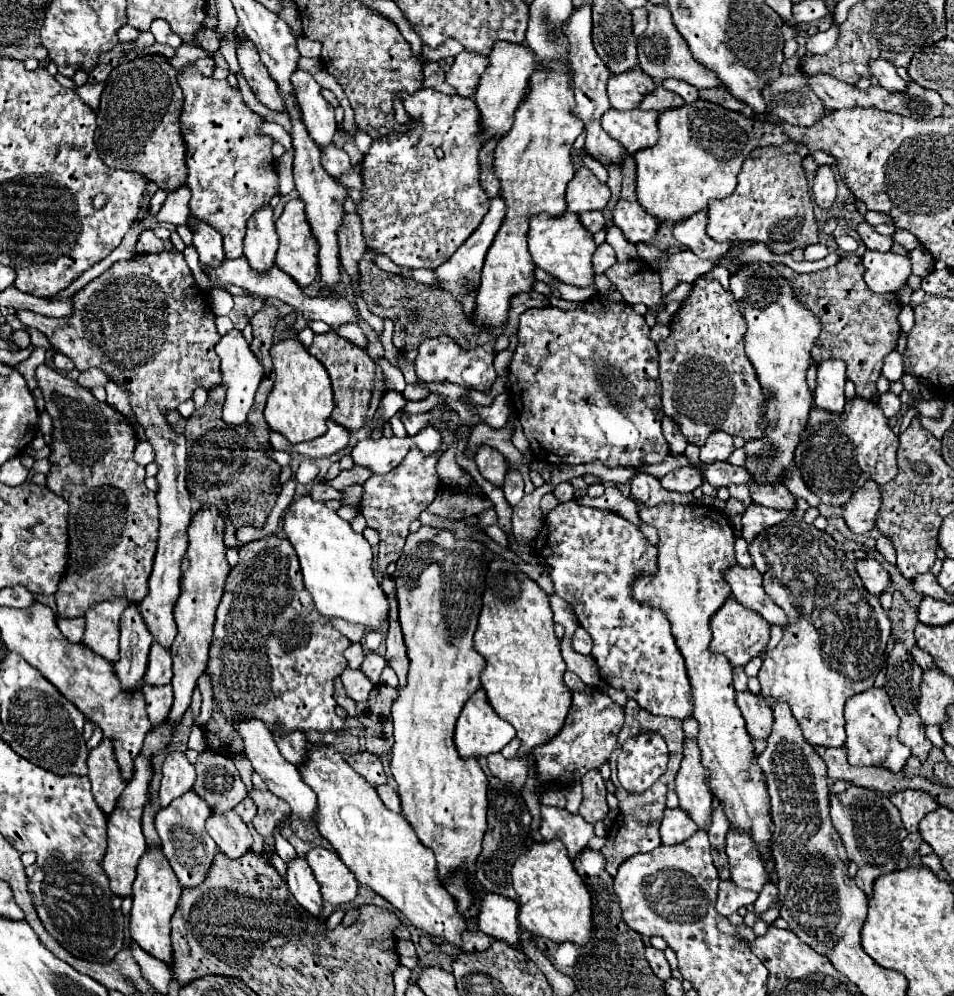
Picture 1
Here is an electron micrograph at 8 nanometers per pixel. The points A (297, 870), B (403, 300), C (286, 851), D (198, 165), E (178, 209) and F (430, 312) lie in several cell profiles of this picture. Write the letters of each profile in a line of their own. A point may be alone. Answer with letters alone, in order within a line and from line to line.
A
B F
C
D
E

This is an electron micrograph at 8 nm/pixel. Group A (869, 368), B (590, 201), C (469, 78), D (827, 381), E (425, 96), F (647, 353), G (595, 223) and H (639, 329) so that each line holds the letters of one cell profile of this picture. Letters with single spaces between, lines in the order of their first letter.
A
B
C
D
E
F H
G

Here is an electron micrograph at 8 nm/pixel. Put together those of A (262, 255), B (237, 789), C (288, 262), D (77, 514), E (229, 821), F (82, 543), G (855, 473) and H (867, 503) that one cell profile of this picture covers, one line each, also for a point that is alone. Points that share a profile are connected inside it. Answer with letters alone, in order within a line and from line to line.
A
B
C
D F
E
G
H

